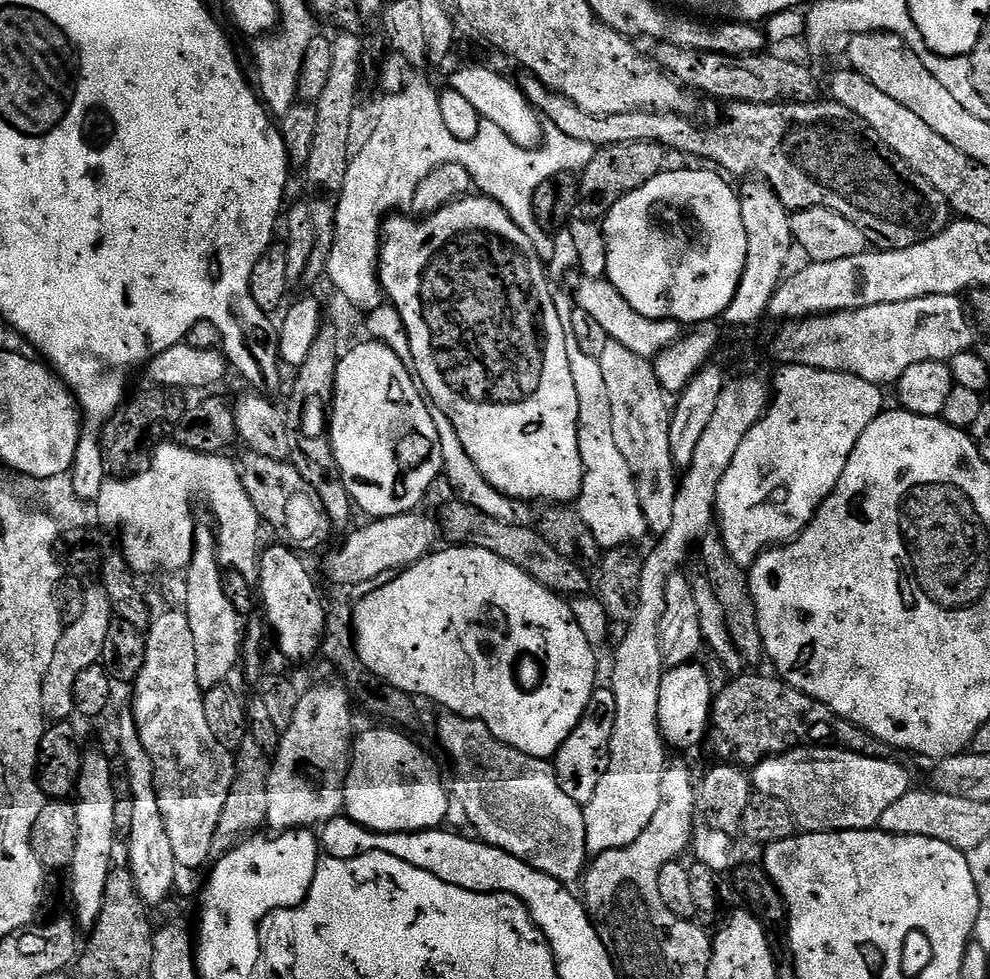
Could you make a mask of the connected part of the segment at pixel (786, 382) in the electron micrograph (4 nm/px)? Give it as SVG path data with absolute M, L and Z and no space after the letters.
M784 366L779 370L781 372L776 376L776 388L774 384L774 395L771 397L768 413L754 426L754 430L750 430L750 434L746 436L742 446L738 448L738 454L734 454L734 462L730 462L730 470L726 470L716 495L720 537L724 540L726 550L730 550L734 562L738 562L738 566L742 566L746 570L751 569L752 563L769 548L795 540L807 528L809 522L815 518L824 499L838 486L838 482L842 478L842 470L846 470L846 462L850 462L850 454L854 454L854 446L858 446L858 438L862 438L866 426L870 426L870 422L874 422L874 418L878 418L886 408L884 396L880 393L883 392L881 385L866 382L859 376L846 376L838 372L801 370L795 366Z

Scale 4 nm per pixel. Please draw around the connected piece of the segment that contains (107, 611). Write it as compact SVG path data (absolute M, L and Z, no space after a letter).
M94 584L86 590L86 607L78 620L67 625L55 648L53 661L46 672L42 684L42 706L44 715L49 721L64 722L76 711L74 706L74 683L78 674L103 659L106 637L114 619L114 609L111 598L101 585Z

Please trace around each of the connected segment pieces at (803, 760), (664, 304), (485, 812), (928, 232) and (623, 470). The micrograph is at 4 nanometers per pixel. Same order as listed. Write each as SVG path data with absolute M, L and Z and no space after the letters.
M795 748L751 769L753 789L790 806L804 832L863 832L879 825L882 813L913 791L912 776L892 758L863 756L841 748Z
M700 168L659 172L646 182L646 186L614 202L602 221L608 251L606 279L626 302L630 302L630 306L634 306L634 310L638 310L638 314L646 314L646 318L677 320L681 326L700 326L703 320L723 317L744 277L748 235L742 222L740 197L737 189L732 189L719 171L708 171L712 172L703 172Z
M451 714L441 715L441 720L436 724L436 736L440 739L442 747L448 751L448 756L452 759L452 780L450 776L450 788L460 799L460 804L464 807L464 812L468 815L470 823L476 827L475 835L479 837L485 844L492 844L495 848L501 848L503 852L509 852L514 858L518 858L522 862L526 862L534 870L538 870L542 874L546 874L550 878L560 881L562 884L571 885L572 880L579 881L586 871L586 861L589 859L590 853L586 846L586 822L584 821L584 809L581 805L574 802L574 798L562 790L562 786L558 786L558 778L556 777L555 767L547 760L539 760L530 754L521 754L518 750L514 750L510 746L506 746L498 738L494 738L494 734L490 734L490 730L481 720L471 720L465 716L454 716Z
M528 74L519 81L524 97L532 103L553 127L562 130L570 138L578 142L591 144L593 149L606 146L618 146L630 142L654 141L665 150L673 153L685 152L688 156L697 156L700 160L709 160L721 173L743 178L759 178L770 185L792 212L801 212L803 208L828 208L831 212L842 214L866 234L869 245L889 252L890 250L906 250L910 246L920 244L923 240L934 238L948 229L954 219L952 208L858 114L846 110L846 106L837 104L831 98L817 98L811 104L738 104L727 105L728 113L717 128L703 128L695 124L695 119L680 116L677 112L627 112L613 116L595 116L586 114L570 98L560 92L547 88L538 77Z
M571 334L566 338L566 358L570 358L574 390L578 390L578 446L584 463L584 485L578 497L578 511L601 549L635 545L635 540L648 536L650 531L639 505L636 480L614 442L609 393L602 366L599 360L590 358L590 354L578 347L578 338Z

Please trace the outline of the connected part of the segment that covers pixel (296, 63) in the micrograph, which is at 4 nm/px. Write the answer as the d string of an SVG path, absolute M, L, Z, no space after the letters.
M311 7L304 8L287 8L280 9L280 23L278 30L261 36L255 41L256 44L256 76L260 79L258 83L258 95L265 108L273 117L279 118L288 113L288 109L292 108L298 102L298 78L302 70L302 58L306 58L306 46L310 46L312 39L318 35L317 17L314 15Z

